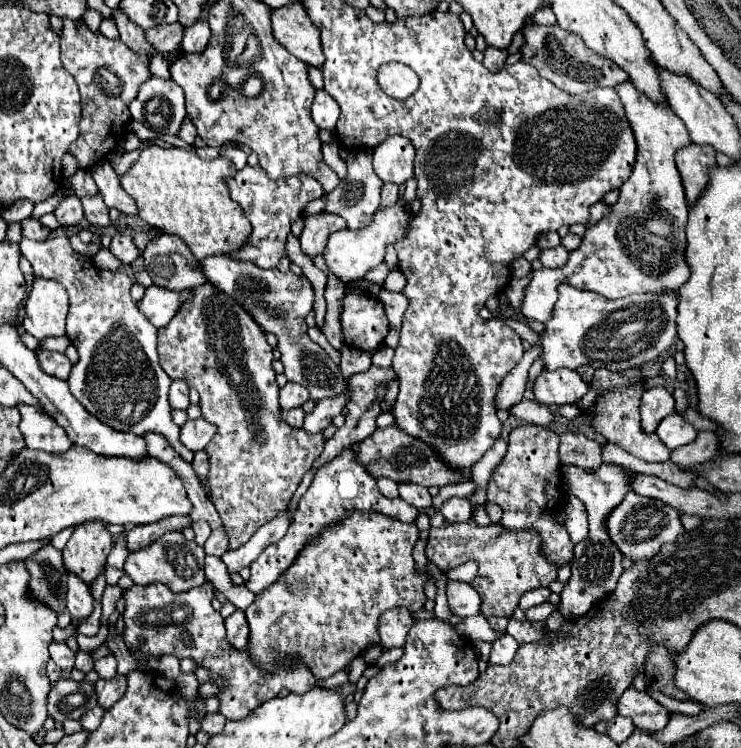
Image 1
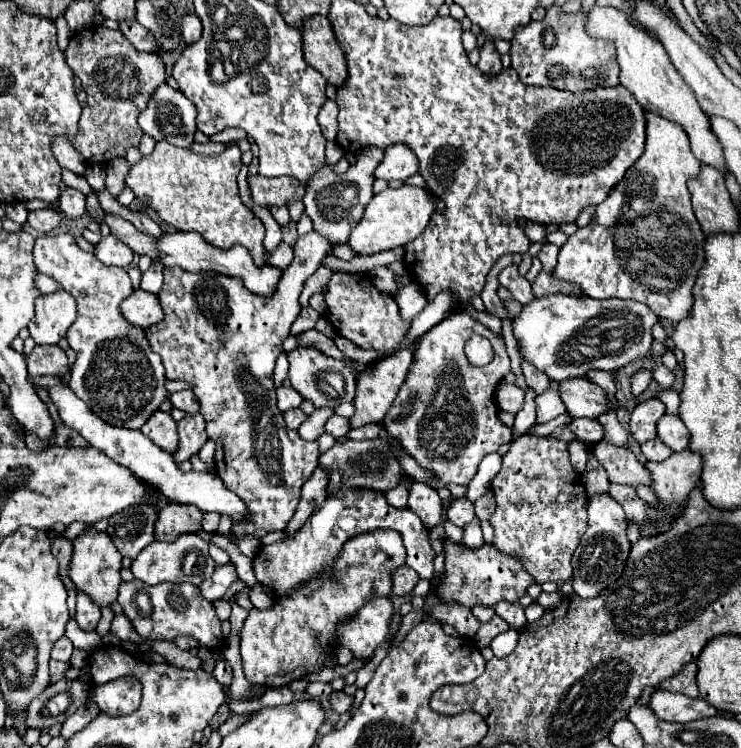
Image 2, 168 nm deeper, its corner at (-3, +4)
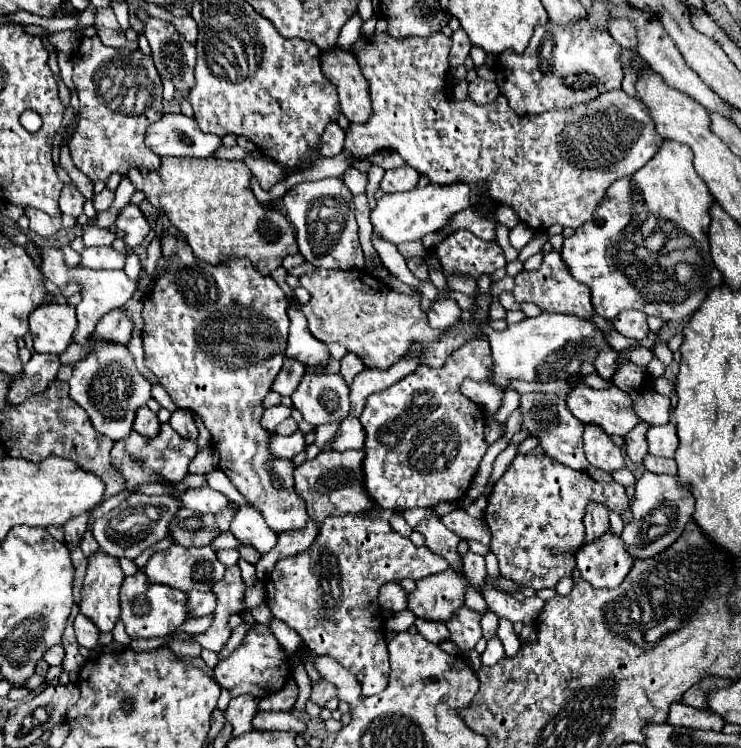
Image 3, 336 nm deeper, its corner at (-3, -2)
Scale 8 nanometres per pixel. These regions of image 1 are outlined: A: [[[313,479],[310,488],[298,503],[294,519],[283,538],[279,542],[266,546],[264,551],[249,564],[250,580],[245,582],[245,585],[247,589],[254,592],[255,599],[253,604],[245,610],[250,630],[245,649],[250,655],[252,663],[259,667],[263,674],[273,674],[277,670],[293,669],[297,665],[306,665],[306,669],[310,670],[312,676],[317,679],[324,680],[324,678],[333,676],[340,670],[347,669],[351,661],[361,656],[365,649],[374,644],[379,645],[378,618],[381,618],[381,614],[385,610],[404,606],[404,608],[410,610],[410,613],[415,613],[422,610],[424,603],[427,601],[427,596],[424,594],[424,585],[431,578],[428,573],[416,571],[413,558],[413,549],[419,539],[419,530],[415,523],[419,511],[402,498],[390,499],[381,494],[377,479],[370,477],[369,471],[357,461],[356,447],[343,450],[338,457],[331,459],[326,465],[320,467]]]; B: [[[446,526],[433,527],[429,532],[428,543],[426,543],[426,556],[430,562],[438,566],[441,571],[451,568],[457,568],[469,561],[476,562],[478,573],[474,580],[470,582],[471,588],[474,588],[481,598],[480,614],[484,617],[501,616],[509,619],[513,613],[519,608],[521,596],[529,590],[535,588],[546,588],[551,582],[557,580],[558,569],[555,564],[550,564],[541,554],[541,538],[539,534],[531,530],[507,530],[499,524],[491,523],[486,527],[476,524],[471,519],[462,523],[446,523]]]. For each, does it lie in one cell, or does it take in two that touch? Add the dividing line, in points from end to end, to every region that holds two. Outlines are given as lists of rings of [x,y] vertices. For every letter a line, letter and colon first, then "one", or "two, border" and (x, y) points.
A: two, border (414, 523), (400, 521), (374, 511), (351, 511), (309, 541), (274, 583), (254, 594)
B: one

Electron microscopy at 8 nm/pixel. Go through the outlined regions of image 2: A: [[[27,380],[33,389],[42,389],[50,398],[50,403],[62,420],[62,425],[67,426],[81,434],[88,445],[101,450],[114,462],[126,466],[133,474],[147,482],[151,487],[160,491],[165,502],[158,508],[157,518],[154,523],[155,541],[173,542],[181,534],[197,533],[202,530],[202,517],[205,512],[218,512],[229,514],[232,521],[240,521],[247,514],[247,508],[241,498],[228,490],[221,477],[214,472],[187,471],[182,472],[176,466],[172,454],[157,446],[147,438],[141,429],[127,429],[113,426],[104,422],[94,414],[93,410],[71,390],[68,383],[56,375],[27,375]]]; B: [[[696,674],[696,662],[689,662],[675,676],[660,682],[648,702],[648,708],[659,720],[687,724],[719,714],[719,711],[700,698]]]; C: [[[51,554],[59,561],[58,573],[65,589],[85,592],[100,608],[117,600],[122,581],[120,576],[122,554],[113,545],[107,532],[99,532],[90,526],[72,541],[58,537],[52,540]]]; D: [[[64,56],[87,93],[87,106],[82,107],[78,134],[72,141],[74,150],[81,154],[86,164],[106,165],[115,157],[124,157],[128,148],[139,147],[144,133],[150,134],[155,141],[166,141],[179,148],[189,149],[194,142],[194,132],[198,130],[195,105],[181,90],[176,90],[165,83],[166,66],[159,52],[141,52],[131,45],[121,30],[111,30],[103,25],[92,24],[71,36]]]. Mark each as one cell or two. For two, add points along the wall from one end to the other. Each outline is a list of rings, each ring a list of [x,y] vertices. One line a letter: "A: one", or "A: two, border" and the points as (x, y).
A: two, border (165, 502), (170, 500), (196, 505), (204, 512)
B: two, border (658, 689), (678, 692), (688, 697), (699, 697)
C: two, border (72, 541), (67, 572), (76, 589)
D: two, border (164, 83), (161, 83), (152, 92), (148, 102), (137, 116), (138, 125), (143, 133)

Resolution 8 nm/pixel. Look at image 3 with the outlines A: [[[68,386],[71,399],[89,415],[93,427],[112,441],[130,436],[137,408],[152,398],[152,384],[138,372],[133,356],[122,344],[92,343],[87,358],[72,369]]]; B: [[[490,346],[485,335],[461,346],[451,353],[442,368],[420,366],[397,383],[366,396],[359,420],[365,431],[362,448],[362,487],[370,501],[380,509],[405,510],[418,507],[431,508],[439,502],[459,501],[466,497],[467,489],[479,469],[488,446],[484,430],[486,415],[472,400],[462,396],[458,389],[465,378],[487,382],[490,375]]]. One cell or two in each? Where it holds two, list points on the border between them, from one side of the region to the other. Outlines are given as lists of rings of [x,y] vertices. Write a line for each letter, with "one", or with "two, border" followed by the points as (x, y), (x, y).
A: one
B: one

